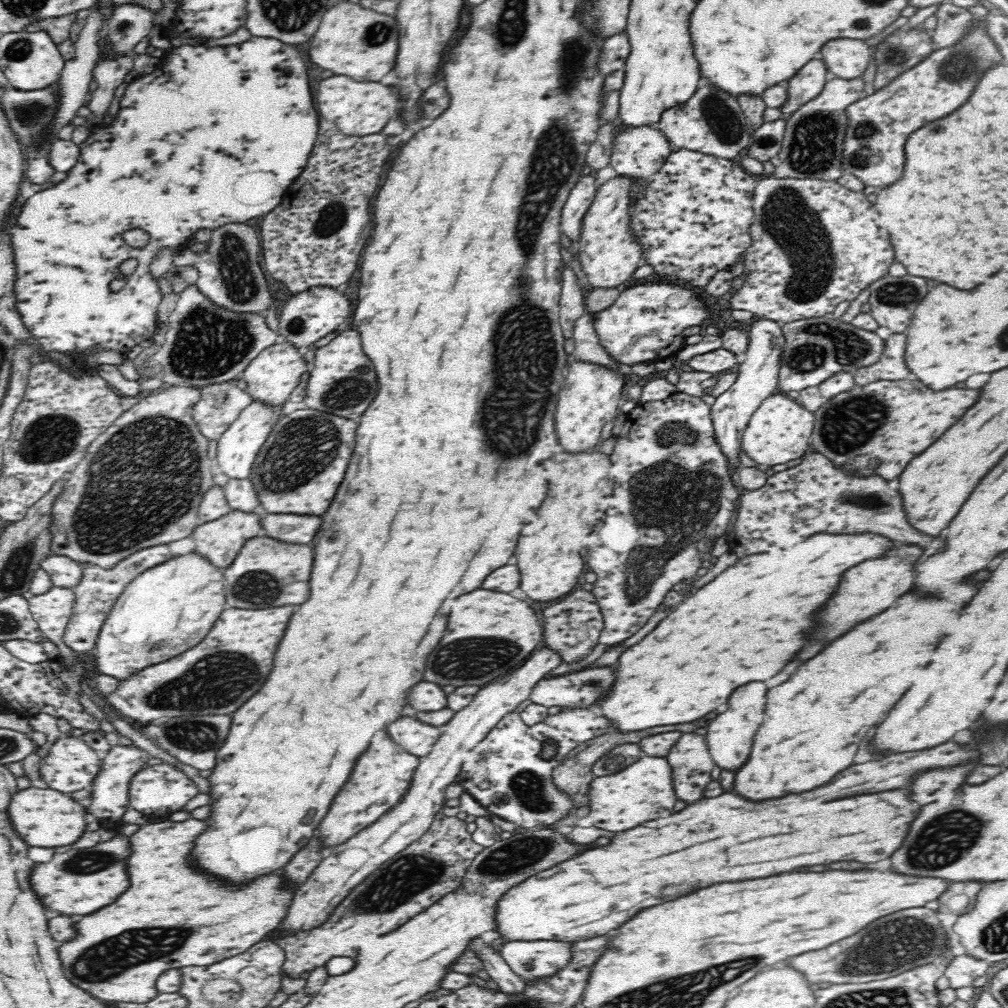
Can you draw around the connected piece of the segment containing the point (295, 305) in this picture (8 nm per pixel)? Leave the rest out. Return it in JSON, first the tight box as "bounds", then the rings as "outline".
{"bounds":[278,286,352,349],"outline":[[[331,286],[310,287],[304,292],[295,293],[280,310],[278,335],[280,340],[287,340],[304,349],[326,334],[336,331],[338,326],[350,320],[352,315],[352,304],[344,292],[339,292]]]}

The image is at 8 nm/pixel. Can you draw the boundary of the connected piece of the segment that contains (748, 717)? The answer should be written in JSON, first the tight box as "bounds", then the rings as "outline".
{"bounds":[706,682,768,773],"outline":[[[752,682],[752,684],[746,684],[744,688],[738,688],[730,696],[730,708],[710,722],[706,744],[715,766],[719,766],[721,770],[730,770],[734,773],[746,764],[750,756],[750,748],[752,748],[752,738],[764,720],[766,692],[768,688],[764,682]]]}

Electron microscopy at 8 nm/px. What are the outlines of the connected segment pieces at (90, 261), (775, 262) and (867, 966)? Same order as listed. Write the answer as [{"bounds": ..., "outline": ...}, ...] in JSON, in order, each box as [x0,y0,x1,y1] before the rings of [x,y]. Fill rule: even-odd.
[{"bounds":[10,36,319,375],"outline":[[[253,36],[244,44],[224,46],[224,48],[222,46],[206,48],[204,45],[174,48],[174,52],[166,58],[166,62],[162,60],[152,73],[139,76],[135,81],[129,83],[121,97],[118,112],[112,122],[106,127],[98,125],[92,128],[90,136],[79,144],[78,162],[74,168],[69,170],[66,178],[51,188],[36,192],[28,198],[21,206],[16,224],[10,230],[10,242],[14,248],[14,262],[16,262],[16,286],[14,286],[16,306],[18,306],[20,314],[24,316],[22,322],[24,322],[28,334],[32,335],[32,340],[43,354],[54,351],[70,356],[80,354],[81,361],[86,368],[84,372],[90,375],[97,374],[100,364],[89,364],[88,356],[100,351],[116,351],[126,356],[129,349],[138,346],[142,340],[154,336],[158,324],[158,306],[164,296],[157,278],[150,273],[150,264],[156,256],[164,248],[170,248],[179,253],[183,247],[193,241],[193,236],[199,230],[208,228],[213,231],[230,222],[244,224],[244,220],[252,220],[252,218],[272,212],[282,202],[284,190],[304,170],[319,131],[318,114],[316,114],[312,92],[308,86],[306,62],[294,46],[288,46],[274,38]],[[132,228],[142,228],[144,232],[150,234],[149,244],[142,250],[134,250],[122,238],[122,234]],[[130,258],[138,261],[135,271],[130,274],[126,285],[121,290],[112,291],[109,284],[118,276],[118,267],[124,260],[130,260]]]},{"bounds":[730,175,894,324],"outline":[[[762,175],[758,178],[756,189],[754,189],[752,199],[753,220],[750,224],[750,246],[745,250],[745,267],[747,272],[744,274],[742,286],[732,294],[730,299],[730,309],[748,310],[755,314],[756,319],[766,319],[779,324],[789,323],[795,320],[813,319],[824,315],[831,315],[836,306],[844,300],[853,301],[866,286],[870,286],[883,275],[888,273],[890,264],[894,262],[894,250],[890,244],[890,236],[880,220],[878,210],[874,208],[872,202],[863,191],[853,191],[839,184],[835,180],[820,180],[818,178],[803,179],[779,179],[778,177],[767,177]]]},{"bounds":[789,908,951,985],"outline":[[[928,908],[894,912],[846,940],[834,942],[818,952],[795,956],[789,965],[799,970],[808,982],[819,985],[827,985],[826,982],[830,982],[830,985],[856,984],[898,976],[907,970],[932,964],[951,948],[948,945],[951,942],[949,934],[937,918],[937,913],[939,912]]]}]

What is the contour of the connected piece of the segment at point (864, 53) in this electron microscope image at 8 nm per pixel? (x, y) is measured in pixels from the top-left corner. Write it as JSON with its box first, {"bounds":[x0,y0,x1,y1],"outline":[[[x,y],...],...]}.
{"bounds":[822,38,872,80],"outline":[[[838,38],[822,48],[826,68],[837,78],[850,80],[864,74],[872,59],[871,49],[863,40]]]}

